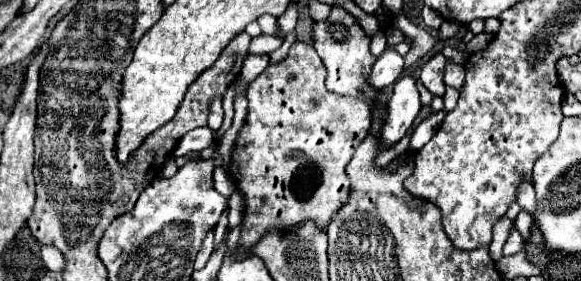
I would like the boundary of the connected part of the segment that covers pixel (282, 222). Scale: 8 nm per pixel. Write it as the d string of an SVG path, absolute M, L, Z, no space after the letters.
M295 42L281 64L267 66L267 70L251 82L247 100L249 112L237 134L227 172L245 198L239 246L249 252L265 234L275 230L291 232L307 220L313 220L317 228L329 226L333 214L349 198L349 176L345 174L345 166L369 134L371 108L365 100L331 94L325 88L325 66L321 58L313 46L305 42Z

